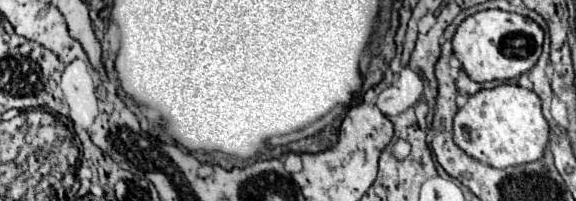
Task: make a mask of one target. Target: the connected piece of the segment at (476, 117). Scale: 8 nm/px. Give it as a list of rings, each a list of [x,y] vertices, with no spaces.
[[[501,84],[497,88],[479,90],[459,108],[453,122],[455,144],[471,158],[493,168],[507,168],[535,162],[543,156],[549,138],[549,124],[541,114],[541,100],[533,90],[517,84]]]

